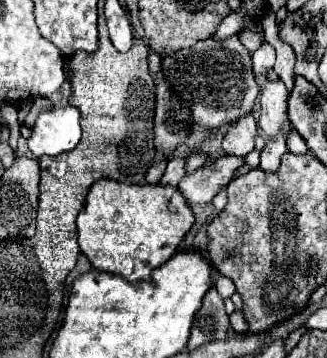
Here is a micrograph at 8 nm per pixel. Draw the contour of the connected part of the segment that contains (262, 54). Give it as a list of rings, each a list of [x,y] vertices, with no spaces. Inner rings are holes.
[[[262,40],[262,46],[256,52],[252,52],[252,68],[256,76],[268,74],[268,70],[272,70],[276,61],[275,52],[276,50],[266,40]]]

